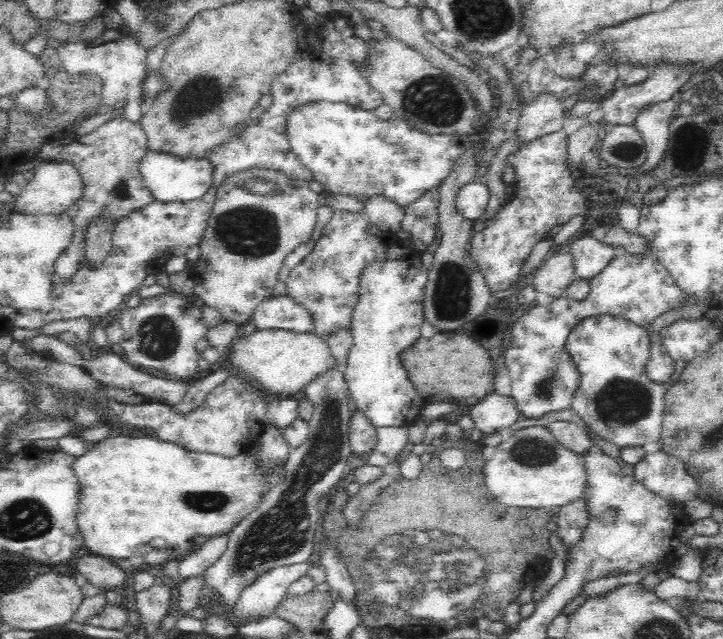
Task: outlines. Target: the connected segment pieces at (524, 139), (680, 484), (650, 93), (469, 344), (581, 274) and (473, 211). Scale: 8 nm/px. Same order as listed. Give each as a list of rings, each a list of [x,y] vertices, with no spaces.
[[[549,94],[536,98],[530,106],[524,106],[515,130],[513,154],[520,148],[540,138],[562,129],[564,107],[559,100]]]
[[[662,450],[651,455],[646,454],[638,464],[633,466],[633,472],[632,478],[635,479],[636,484],[640,483],[646,490],[670,503],[680,504],[697,497],[695,478],[688,474],[683,460],[670,456]]]
[[[667,64],[654,67],[655,77],[647,77],[642,84],[632,86],[632,88],[616,87],[608,97],[600,101],[602,117],[599,123],[601,126],[607,130],[612,126],[635,126],[636,118],[640,116],[644,108],[670,100],[690,78],[690,73],[697,68],[697,66],[668,66]]]
[[[437,332],[430,338],[418,337],[414,344],[400,353],[401,363],[408,373],[408,379],[414,391],[422,398],[438,394],[450,394],[459,404],[476,405],[484,396],[494,393],[492,390],[492,362],[488,352],[480,346],[478,340],[466,333]]]
[[[588,235],[571,241],[566,248],[575,261],[578,279],[592,280],[599,276],[615,258],[615,250]]]
[[[470,181],[458,191],[456,210],[466,220],[475,221],[482,218],[489,202],[489,188],[482,183]]]

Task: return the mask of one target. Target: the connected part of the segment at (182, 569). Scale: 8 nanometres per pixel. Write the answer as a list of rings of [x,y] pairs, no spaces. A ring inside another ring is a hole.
[[[231,530],[220,532],[220,534],[208,538],[194,552],[186,555],[180,560],[177,567],[179,576],[187,579],[200,575],[205,568],[208,568],[208,565],[211,565],[226,550],[230,535]]]

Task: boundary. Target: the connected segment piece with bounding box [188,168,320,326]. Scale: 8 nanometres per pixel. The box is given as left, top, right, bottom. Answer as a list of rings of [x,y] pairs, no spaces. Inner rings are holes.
[[[250,168],[224,180],[222,186],[218,188],[212,214],[199,243],[199,258],[188,270],[190,279],[194,282],[192,294],[200,298],[204,305],[220,312],[224,320],[230,320],[240,326],[250,322],[254,310],[261,302],[274,296],[274,288],[279,282],[278,275],[285,258],[301,244],[312,239],[312,230],[320,208],[317,196],[318,194],[308,187],[308,181],[294,180],[272,170]],[[254,178],[271,182],[275,186],[275,191],[264,196],[246,189],[244,184]]]

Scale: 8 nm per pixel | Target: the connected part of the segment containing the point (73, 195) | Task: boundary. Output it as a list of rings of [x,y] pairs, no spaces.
[[[45,161],[38,170],[29,175],[29,182],[12,201],[13,209],[28,216],[58,216],[64,214],[81,195],[82,181],[76,168],[67,162]]]

